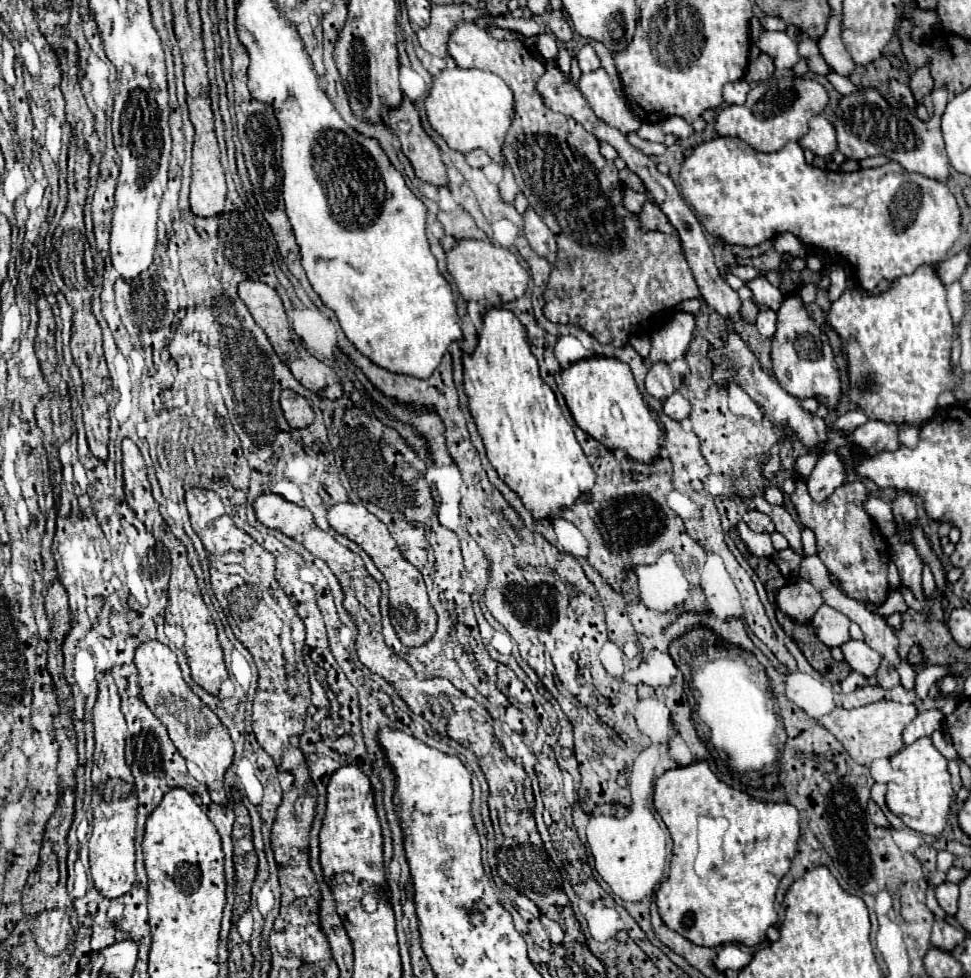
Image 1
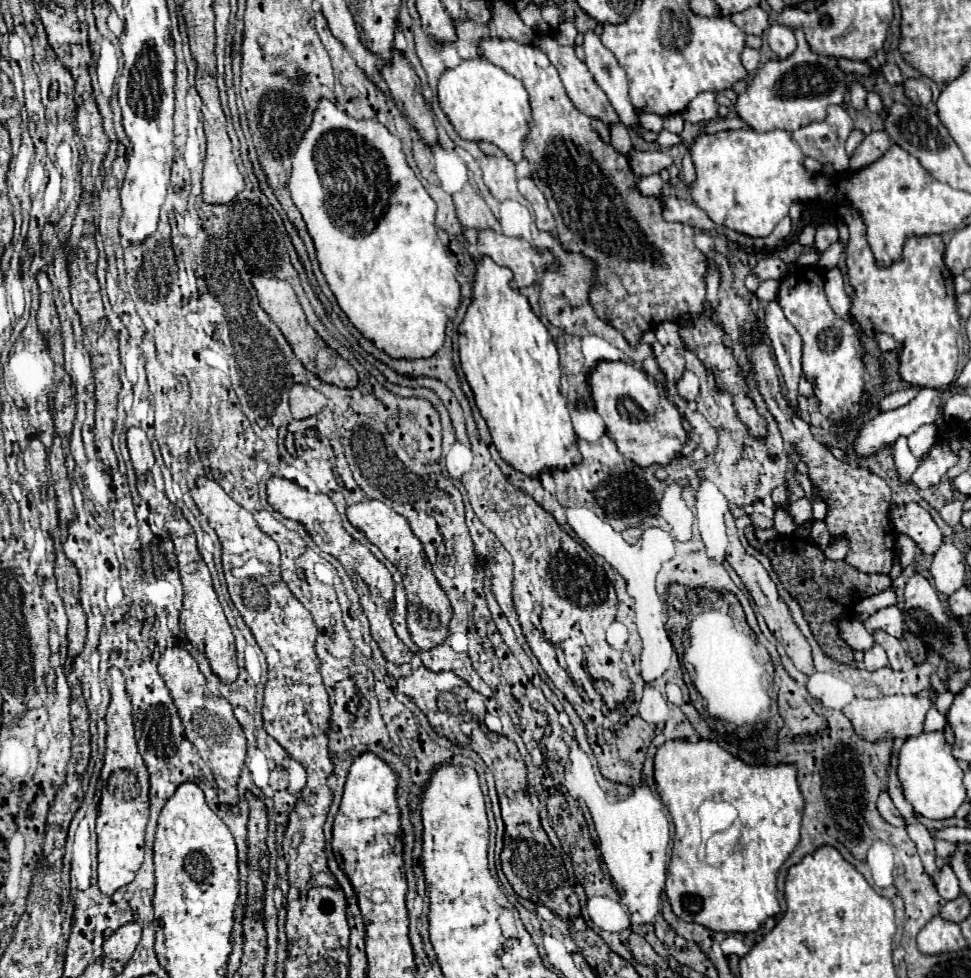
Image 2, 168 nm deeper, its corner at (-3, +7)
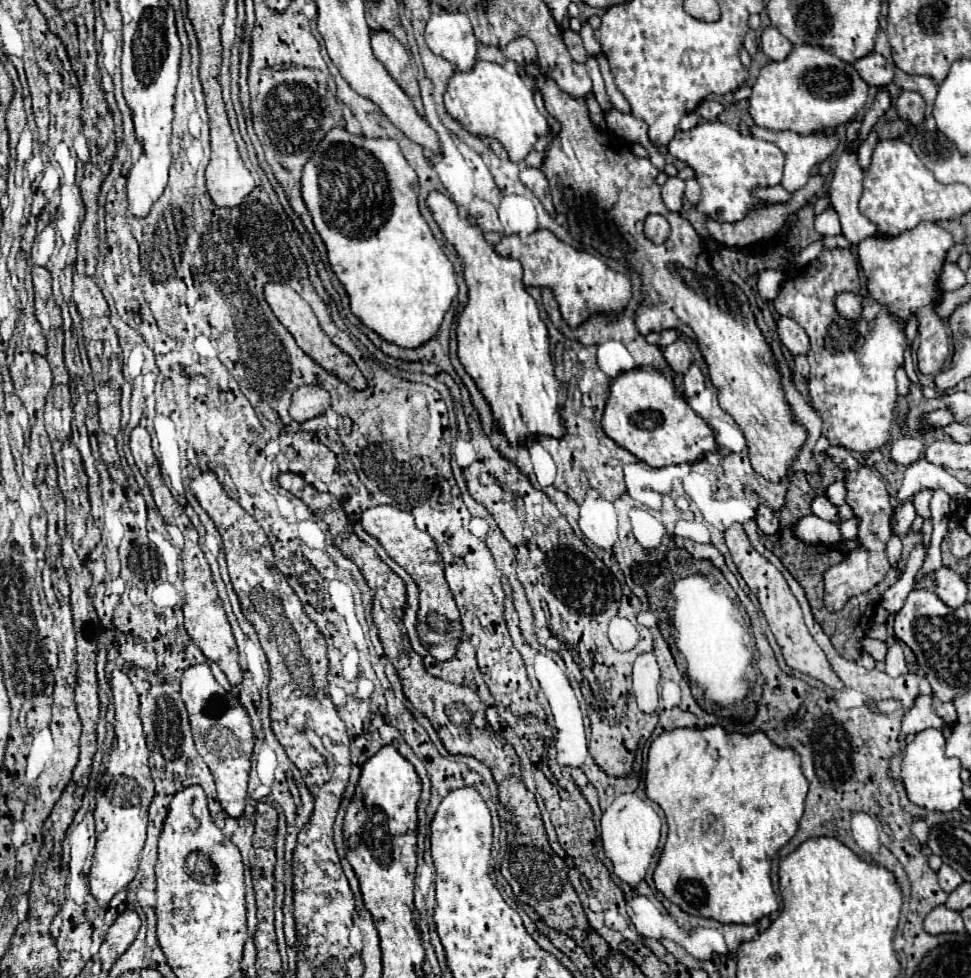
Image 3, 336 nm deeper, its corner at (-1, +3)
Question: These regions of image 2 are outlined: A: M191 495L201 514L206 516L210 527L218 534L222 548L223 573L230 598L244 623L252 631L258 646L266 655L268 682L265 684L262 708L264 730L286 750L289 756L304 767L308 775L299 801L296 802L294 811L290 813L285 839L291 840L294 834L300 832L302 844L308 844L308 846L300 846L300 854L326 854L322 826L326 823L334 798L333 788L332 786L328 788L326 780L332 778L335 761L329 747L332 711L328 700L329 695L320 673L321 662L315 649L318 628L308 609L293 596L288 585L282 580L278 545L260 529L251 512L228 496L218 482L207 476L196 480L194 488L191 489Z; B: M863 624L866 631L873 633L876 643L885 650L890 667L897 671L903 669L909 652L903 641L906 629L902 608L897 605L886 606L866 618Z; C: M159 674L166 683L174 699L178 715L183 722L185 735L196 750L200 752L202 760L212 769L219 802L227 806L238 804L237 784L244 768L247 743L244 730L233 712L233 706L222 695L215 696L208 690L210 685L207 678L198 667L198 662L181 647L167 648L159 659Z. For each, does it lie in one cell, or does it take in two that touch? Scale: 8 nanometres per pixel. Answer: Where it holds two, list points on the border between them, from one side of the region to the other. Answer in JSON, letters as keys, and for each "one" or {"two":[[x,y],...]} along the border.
{"A":"one","B":{"two":[[873,633],[878,629],[882,629],[902,640]]},"C":"one"}

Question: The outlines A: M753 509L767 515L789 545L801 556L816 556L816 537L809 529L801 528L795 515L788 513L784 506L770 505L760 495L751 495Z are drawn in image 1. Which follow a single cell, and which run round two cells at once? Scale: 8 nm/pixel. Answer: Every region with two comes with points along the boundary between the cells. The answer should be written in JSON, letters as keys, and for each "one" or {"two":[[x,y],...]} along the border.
{"A":{"two":[[802,528],[800,531],[800,541],[804,555]]}}

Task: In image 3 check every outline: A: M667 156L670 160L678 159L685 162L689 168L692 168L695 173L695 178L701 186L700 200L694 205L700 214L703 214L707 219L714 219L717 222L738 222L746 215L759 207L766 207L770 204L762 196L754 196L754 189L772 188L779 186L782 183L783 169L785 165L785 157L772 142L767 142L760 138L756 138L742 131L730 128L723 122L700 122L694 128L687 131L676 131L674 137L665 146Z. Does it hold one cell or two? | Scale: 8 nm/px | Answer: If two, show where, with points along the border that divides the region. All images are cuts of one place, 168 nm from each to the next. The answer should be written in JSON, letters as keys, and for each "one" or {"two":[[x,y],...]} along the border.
{"A":"one"}

